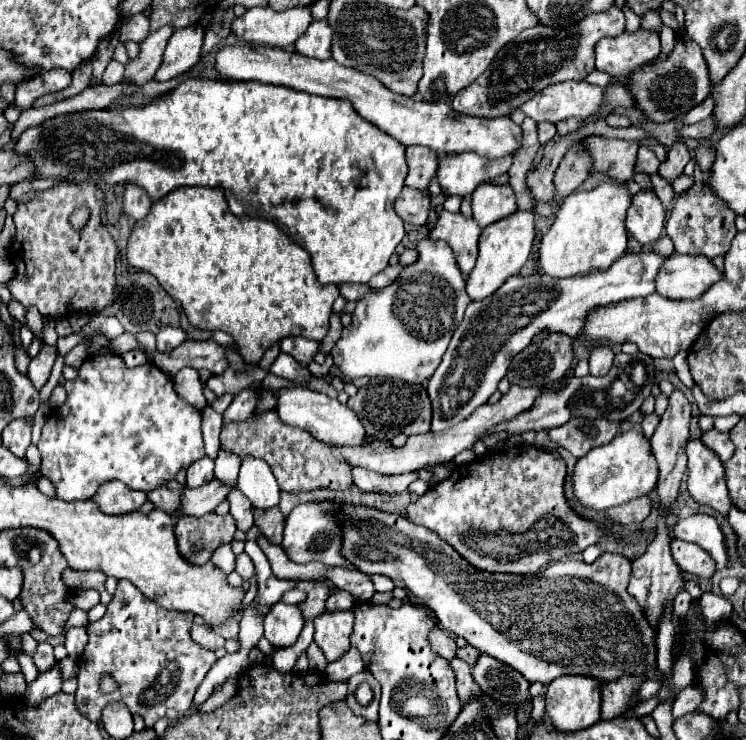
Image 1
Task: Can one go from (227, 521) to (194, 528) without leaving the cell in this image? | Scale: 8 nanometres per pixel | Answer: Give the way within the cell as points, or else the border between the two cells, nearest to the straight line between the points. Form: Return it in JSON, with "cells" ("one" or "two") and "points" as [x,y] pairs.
{"cells":"one","points":[[220,533]]}

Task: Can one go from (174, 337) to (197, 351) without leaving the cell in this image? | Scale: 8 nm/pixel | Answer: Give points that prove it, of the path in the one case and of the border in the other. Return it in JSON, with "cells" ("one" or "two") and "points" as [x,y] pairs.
{"cells":"two","points":[[156,335],[157,350],[162,353],[172,352],[173,350],[175,350],[175,348],[181,346],[183,342],[186,342],[188,340]]}

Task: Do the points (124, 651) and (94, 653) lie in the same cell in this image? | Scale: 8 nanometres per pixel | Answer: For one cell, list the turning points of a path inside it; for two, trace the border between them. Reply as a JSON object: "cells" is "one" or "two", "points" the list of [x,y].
{"cells":"one","points":[[110,644]]}

